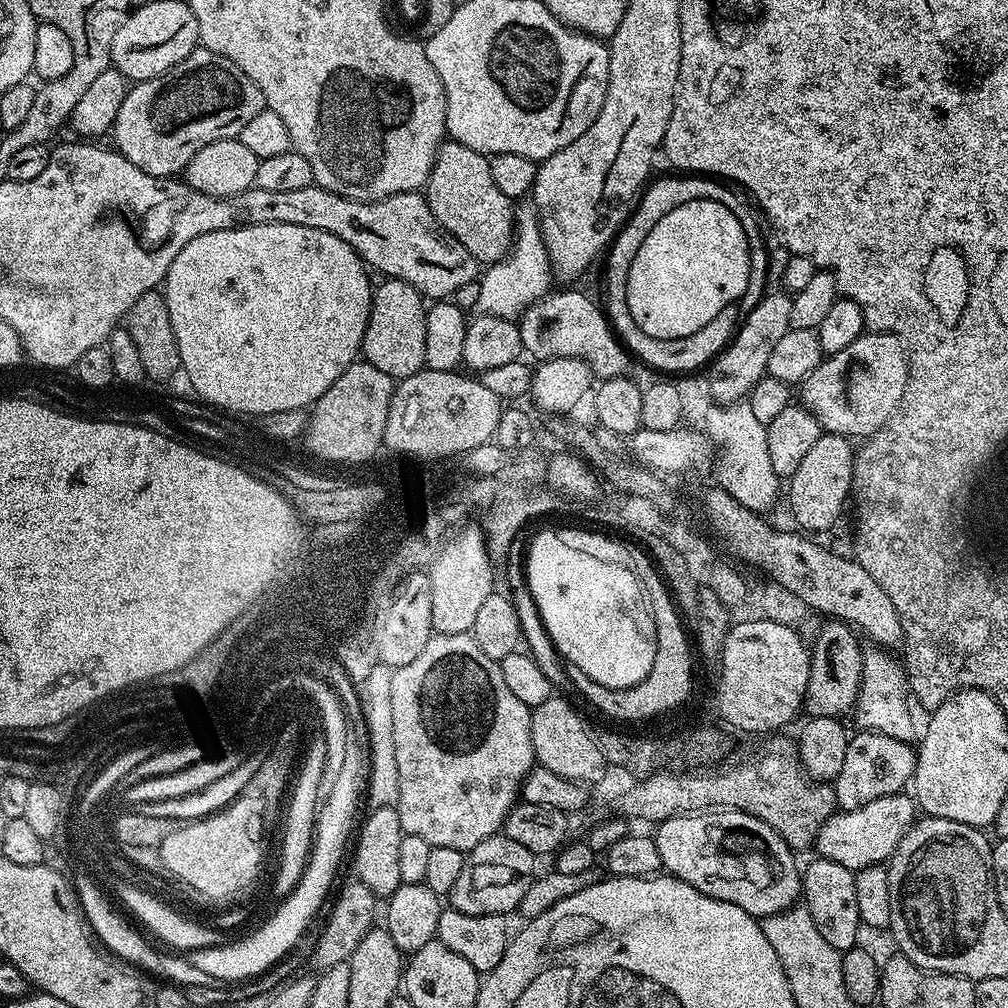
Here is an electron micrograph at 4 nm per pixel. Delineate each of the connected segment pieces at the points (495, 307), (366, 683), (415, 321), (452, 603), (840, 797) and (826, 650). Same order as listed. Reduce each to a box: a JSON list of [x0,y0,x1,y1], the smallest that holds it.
[[475,203,553,320],[357,661,398,808],[362,278,428,382],[427,526,494,634],[834,731,917,812],[803,618,864,718]]

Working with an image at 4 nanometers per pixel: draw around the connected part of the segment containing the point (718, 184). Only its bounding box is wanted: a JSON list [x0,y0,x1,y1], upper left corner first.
[616,174,768,309]

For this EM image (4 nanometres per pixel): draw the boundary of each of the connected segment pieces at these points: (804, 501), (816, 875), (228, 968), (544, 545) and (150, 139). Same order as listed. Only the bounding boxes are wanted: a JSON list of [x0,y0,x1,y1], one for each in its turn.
[[786,434,854,534],[802,858,862,954],[192,848,342,982],[526,530,652,690],[111,46,265,177]]

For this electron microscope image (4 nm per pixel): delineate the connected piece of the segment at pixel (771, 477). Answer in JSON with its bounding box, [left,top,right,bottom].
[703,399,781,514]

